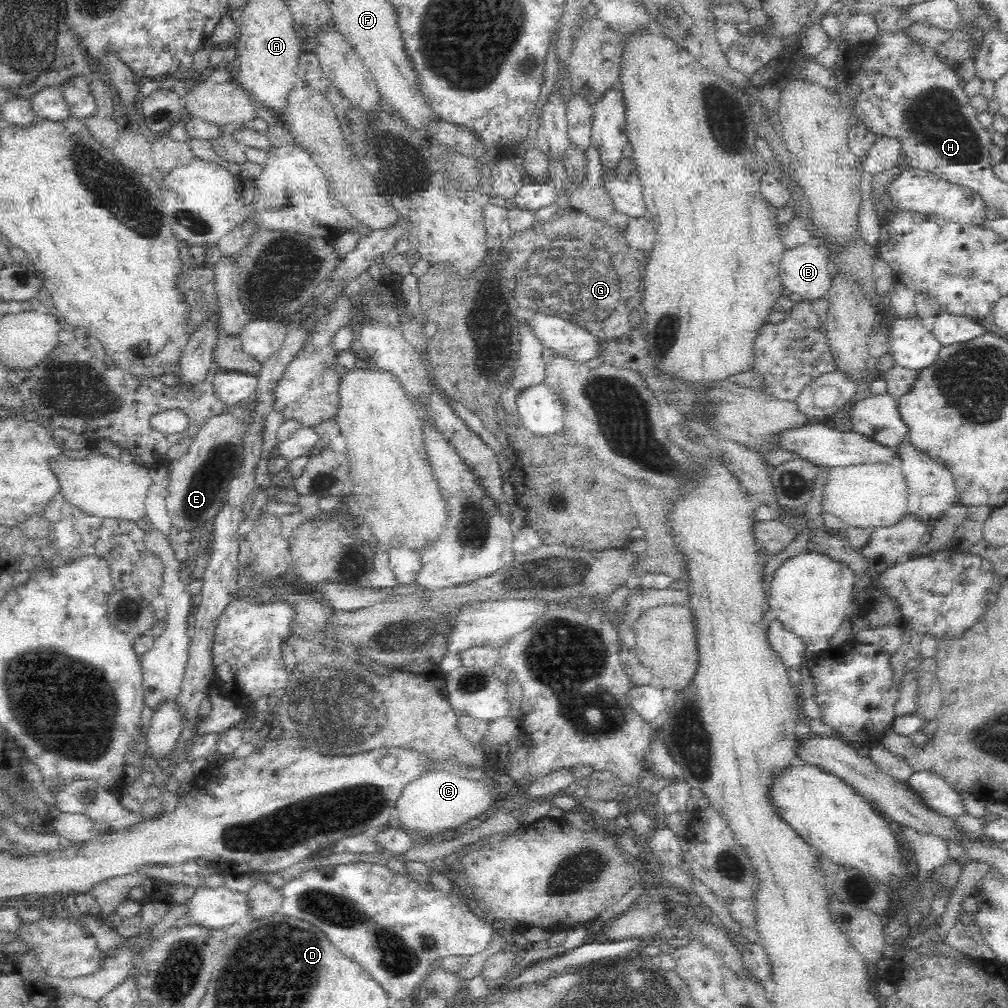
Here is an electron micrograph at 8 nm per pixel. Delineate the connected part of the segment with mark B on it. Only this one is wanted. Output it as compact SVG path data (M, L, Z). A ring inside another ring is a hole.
M810 241L785 249L779 275L793 298L814 304L832 288L833 270L824 248Z

